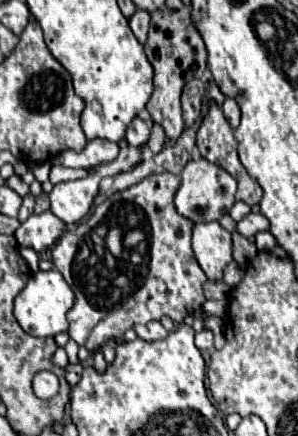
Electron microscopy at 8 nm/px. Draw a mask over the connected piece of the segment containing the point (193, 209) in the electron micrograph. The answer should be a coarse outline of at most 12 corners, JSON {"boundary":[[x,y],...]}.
{"boundary":[[203,157],[181,173],[175,207],[195,223],[219,221],[237,183]]}

